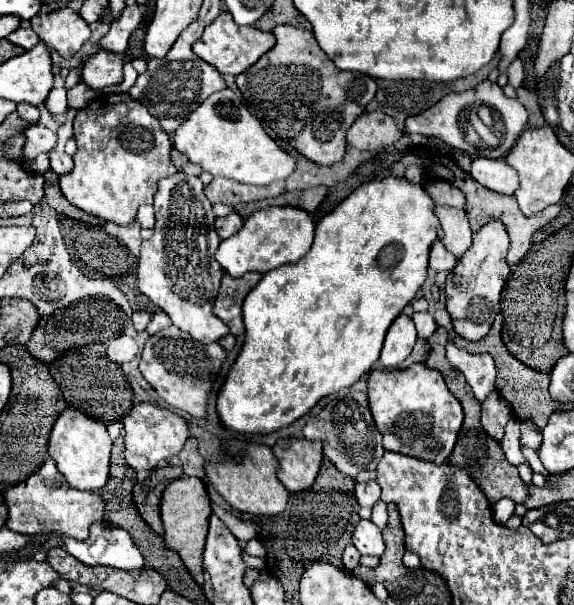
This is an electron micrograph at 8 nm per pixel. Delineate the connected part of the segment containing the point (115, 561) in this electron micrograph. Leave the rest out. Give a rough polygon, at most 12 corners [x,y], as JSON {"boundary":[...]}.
{"boundary":[[95,522],[87,540],[63,538],[83,564],[135,570],[145,560],[129,532]]}

